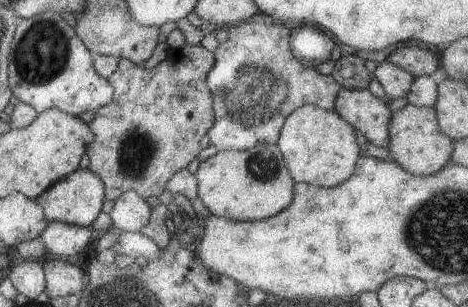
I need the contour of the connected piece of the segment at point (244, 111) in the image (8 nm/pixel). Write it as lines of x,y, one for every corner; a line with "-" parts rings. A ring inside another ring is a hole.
257,17
235,24
227,30
228,37
220,42
214,54
213,66
205,81
212,96
214,123
207,130
210,144
218,151
241,151
257,143
276,144
280,128
286,116
303,105
315,105
325,110
334,110
333,101
340,89
331,75
322,75
316,69
303,66
290,52
290,25
274,24

